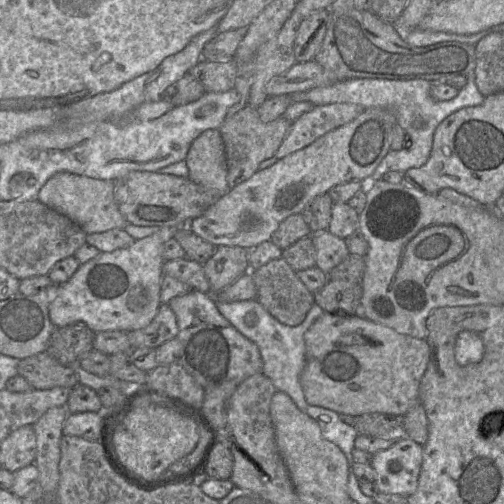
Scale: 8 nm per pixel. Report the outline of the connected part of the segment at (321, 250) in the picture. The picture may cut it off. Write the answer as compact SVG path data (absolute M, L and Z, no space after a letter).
M328 230L311 233L310 236L316 251L315 267L327 275L350 254L344 239Z

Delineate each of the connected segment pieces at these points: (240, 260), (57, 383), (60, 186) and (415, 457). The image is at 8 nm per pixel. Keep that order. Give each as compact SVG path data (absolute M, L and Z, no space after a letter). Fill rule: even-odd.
M219 246L202 266L210 285L210 294L215 297L227 286L236 281L248 269L248 253L242 247Z
M46 351L21 359L18 364L18 375L37 390L54 387L72 389L79 384L73 367L62 365Z
M59 172L42 186L37 200L71 219L87 234L124 229L129 224L115 201L113 181Z
M406 436L373 454L370 464L376 472L379 492L412 495L418 487L422 462L423 446Z

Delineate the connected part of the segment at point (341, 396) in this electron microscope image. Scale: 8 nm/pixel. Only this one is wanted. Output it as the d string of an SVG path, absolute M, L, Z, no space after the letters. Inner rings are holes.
M324 312L304 333L306 361L300 382L306 402L338 414L360 416L370 413L406 415L420 403L419 387L429 361L426 339L396 332L359 315Z

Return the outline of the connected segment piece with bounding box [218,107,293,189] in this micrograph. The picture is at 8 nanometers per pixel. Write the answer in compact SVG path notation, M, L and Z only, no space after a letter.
M245 107L226 119L218 129L223 140L226 165L227 185L229 189L251 178L258 170L259 164L272 158L283 140L287 136L293 122L280 117L272 122L264 123L260 120L257 109Z

